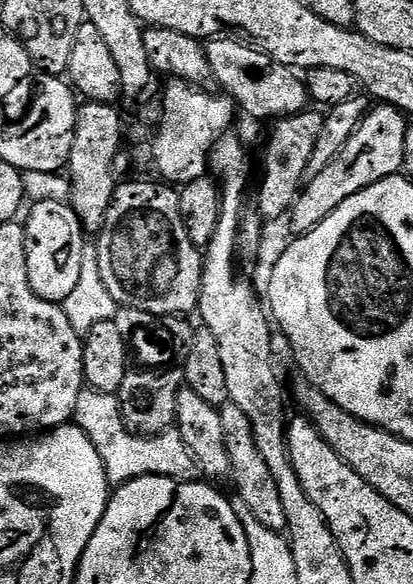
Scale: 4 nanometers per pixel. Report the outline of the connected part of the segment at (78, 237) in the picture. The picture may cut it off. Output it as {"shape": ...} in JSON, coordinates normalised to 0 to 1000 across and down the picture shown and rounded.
{"shape":[[[102,344],[80,348],[70,356],[68,377],[61,375],[56,385],[73,490],[104,514],[145,521],[179,503],[179,490],[189,490],[189,476],[199,476],[208,399],[172,348]]]}

